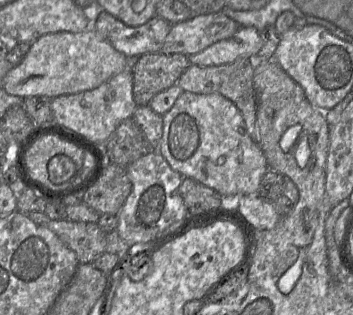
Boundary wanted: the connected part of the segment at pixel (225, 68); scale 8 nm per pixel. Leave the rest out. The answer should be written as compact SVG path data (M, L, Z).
M239 58L233 63L220 66L192 65L181 75L177 84L186 92L195 94L220 94L232 101L241 112L247 132L258 143L257 98L253 85L255 58Z

